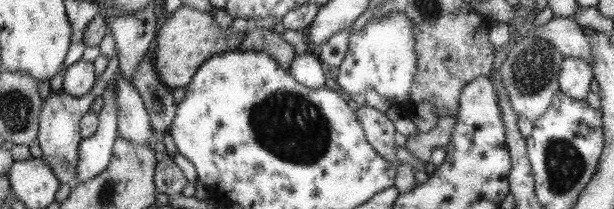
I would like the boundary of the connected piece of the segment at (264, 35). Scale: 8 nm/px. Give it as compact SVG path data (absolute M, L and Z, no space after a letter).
M250 26L244 32L240 50L257 51L268 54L272 59L288 71L296 54L293 45L283 39L283 35L275 33L273 29L264 29Z

